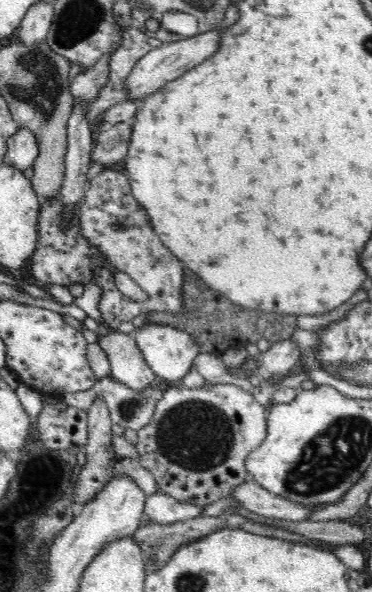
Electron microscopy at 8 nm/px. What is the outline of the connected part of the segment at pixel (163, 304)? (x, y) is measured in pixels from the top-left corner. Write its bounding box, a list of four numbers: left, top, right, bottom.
[78,168,184,329]

